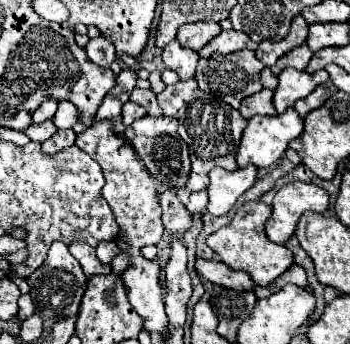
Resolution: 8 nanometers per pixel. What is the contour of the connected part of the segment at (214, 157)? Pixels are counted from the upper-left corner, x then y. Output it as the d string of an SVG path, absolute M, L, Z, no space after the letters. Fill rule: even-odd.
M195 79L167 85L157 95L157 101L163 109L163 115L175 117L179 121L179 135L189 143L189 151L193 151L191 155L193 169L187 181L189 193L205 189L209 185L209 171L213 167L223 167L229 171L237 169L235 155L237 155L237 147L241 141L241 133L247 125L247 119L243 119L237 109L233 109L223 99L217 99L215 95L205 95L205 91L197 87Z

